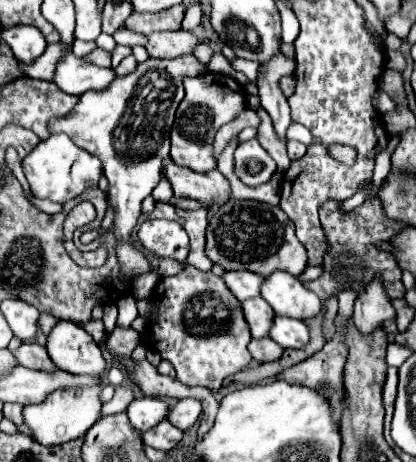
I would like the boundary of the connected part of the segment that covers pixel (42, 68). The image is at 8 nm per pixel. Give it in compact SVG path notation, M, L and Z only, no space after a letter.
M62 43L48 45L46 51L44 51L34 63L22 63L22 61L18 61L18 67L20 67L20 71L22 71L26 77L36 77L36 79L52 81L54 67L56 67L58 59L62 57L62 53L64 53L64 45L62 45Z

